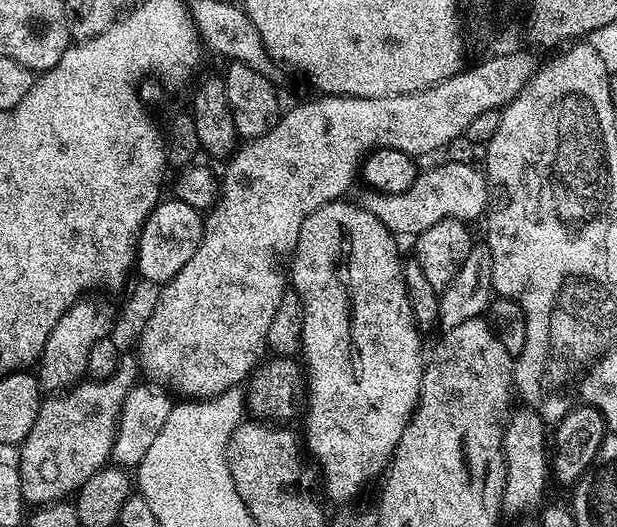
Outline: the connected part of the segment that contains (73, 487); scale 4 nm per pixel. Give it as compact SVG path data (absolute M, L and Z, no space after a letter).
M116 373L110 379L102 381L84 381L58 397L47 397L39 404L37 421L33 421L33 429L29 429L29 437L25 437L18 448L17 466L21 477L21 493L24 504L50 505L74 496L93 473L108 466L111 449L115 444L115 432L119 419L119 407L131 392L133 380L124 373Z

